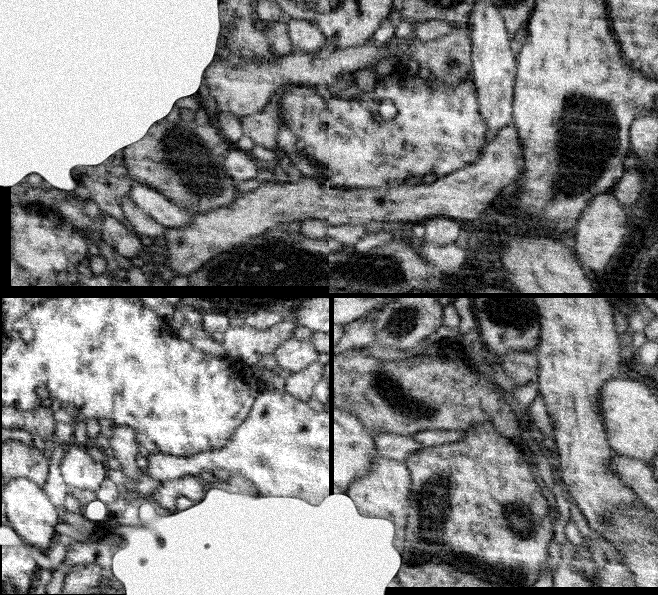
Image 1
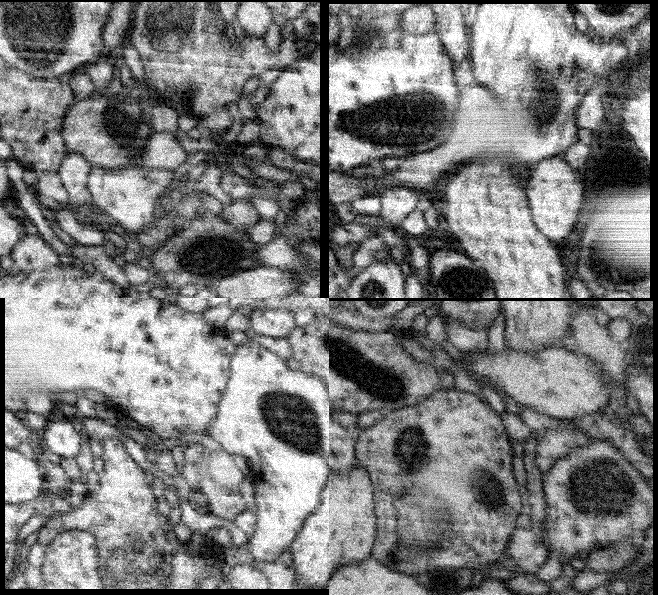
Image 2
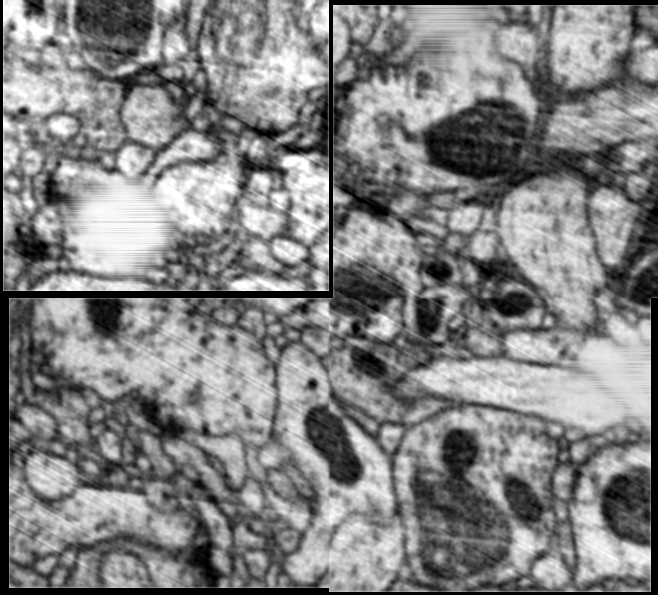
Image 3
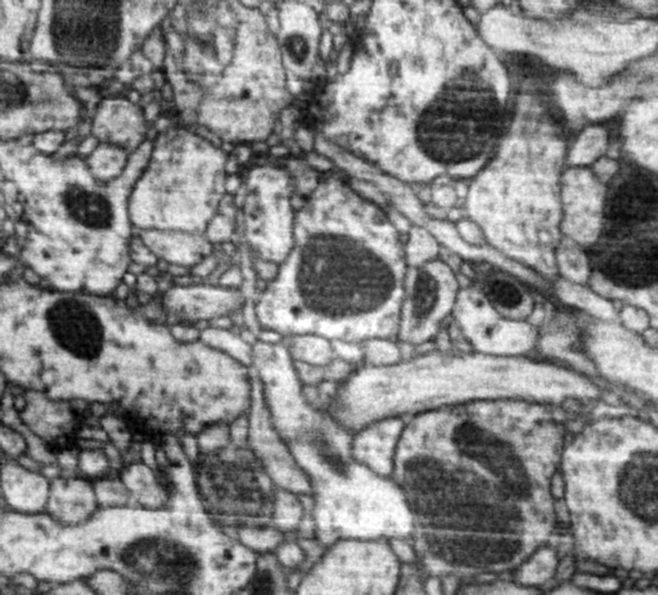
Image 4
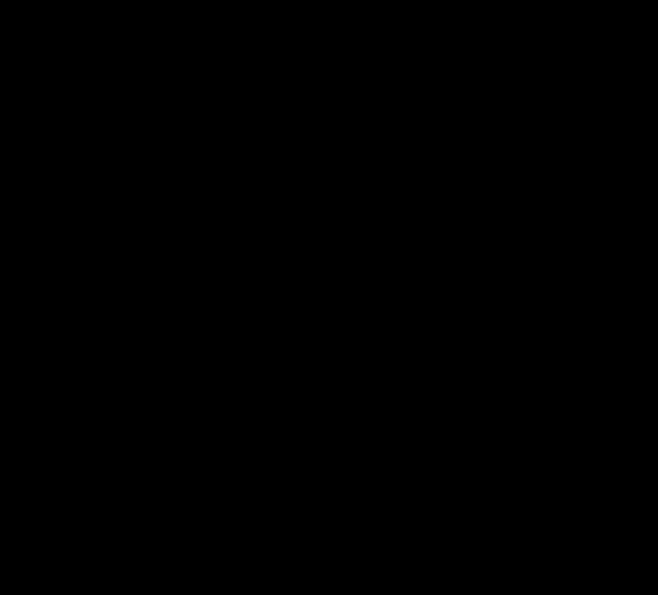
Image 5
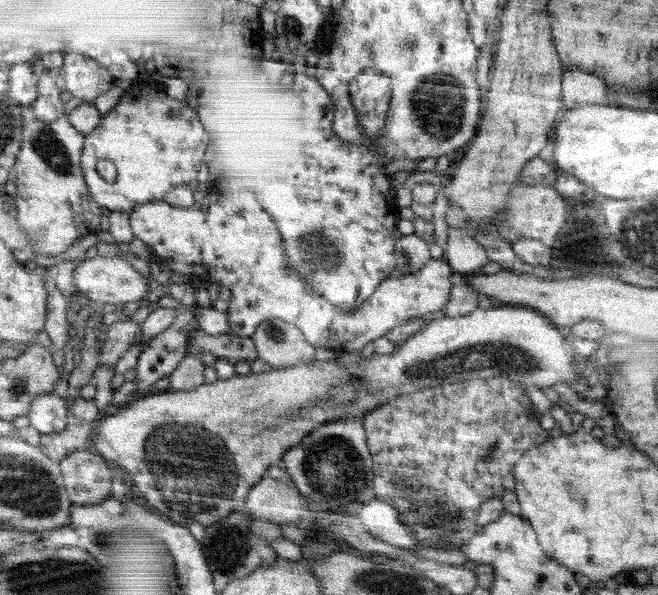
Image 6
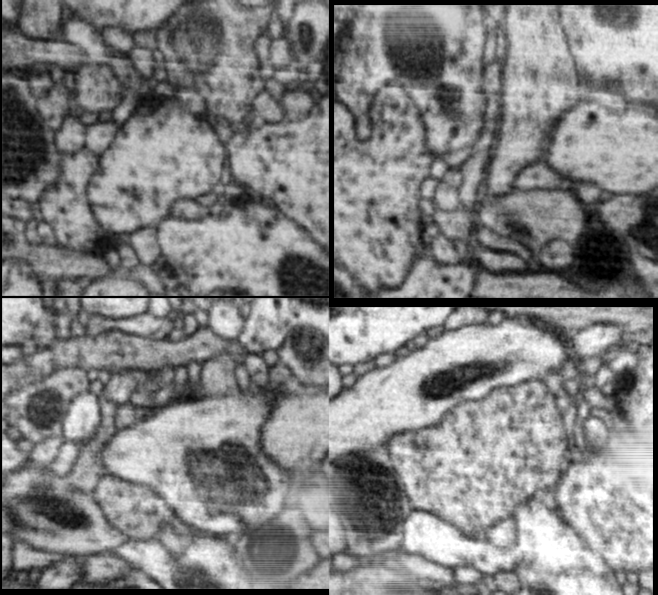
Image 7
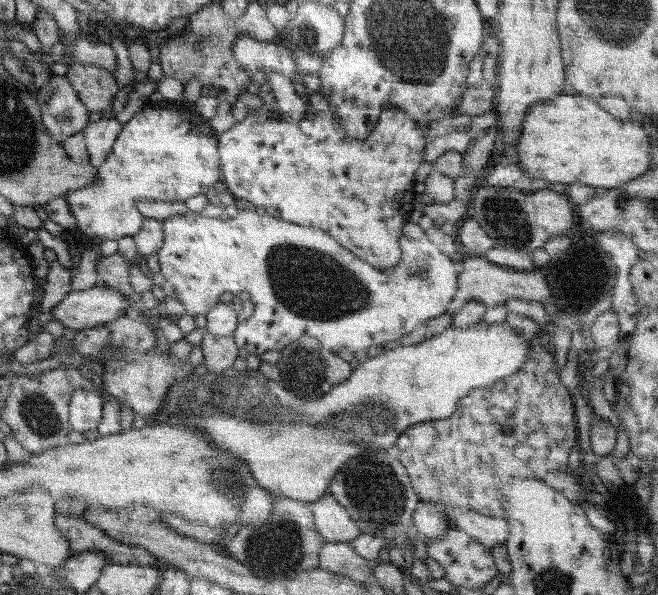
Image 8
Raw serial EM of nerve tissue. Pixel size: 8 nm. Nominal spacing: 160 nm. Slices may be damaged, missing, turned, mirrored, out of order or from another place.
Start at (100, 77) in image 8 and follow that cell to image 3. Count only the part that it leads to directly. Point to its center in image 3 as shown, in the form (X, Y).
(152, 118)

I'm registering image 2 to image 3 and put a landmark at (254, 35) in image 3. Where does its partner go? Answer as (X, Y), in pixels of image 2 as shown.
(188, 30)

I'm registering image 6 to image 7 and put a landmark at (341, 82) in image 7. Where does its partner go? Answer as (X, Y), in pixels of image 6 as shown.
(325, 68)

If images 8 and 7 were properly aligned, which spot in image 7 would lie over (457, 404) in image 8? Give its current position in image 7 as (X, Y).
(451, 413)

